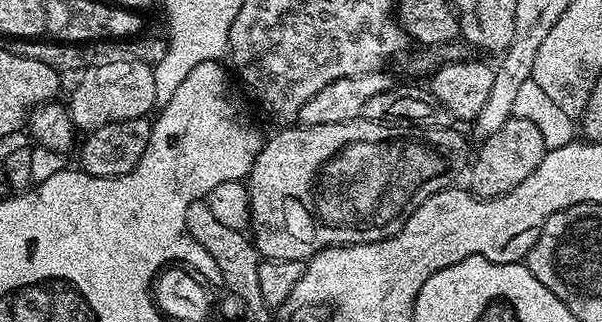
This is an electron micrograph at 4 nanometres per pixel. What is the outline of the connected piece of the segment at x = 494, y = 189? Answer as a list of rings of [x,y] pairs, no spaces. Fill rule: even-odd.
[[[509,117],[508,121],[502,123],[502,127],[498,127],[498,131],[494,131],[494,135],[485,138],[482,144],[484,146],[481,147],[476,158],[474,158],[475,155],[471,158],[472,174],[469,175],[467,184],[470,186],[471,192],[475,193],[477,197],[483,198],[501,197],[514,191],[514,187],[518,187],[518,183],[522,183],[522,179],[534,175],[534,171],[542,163],[546,152],[538,127],[534,127],[534,123],[530,123],[530,119],[521,117]]]

